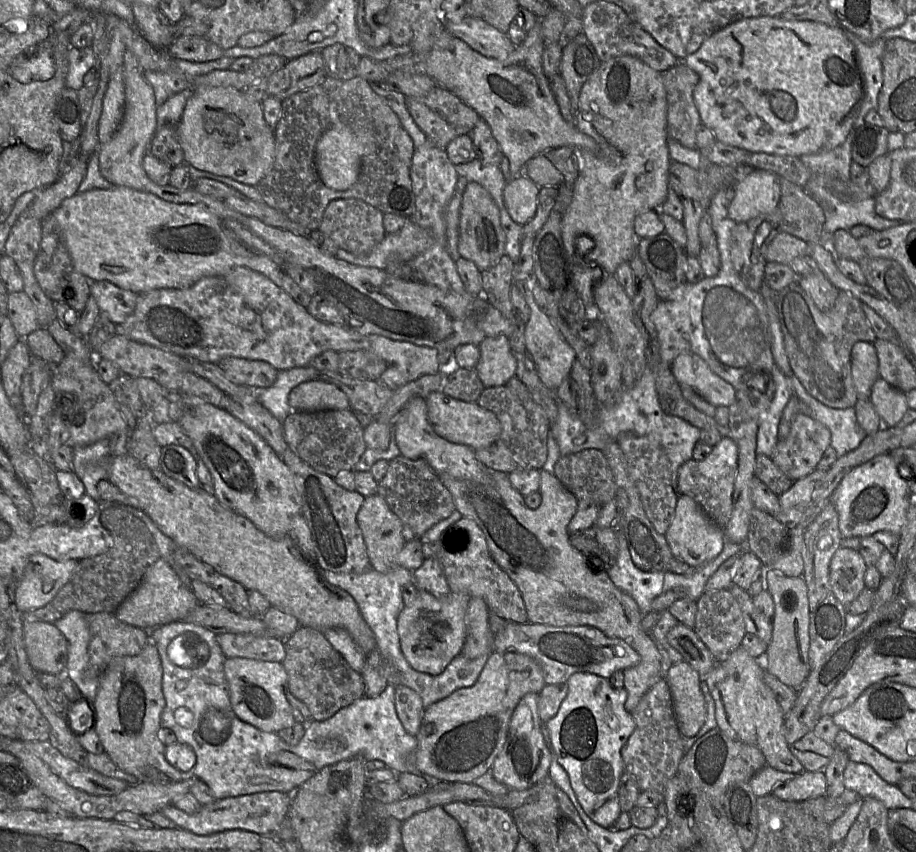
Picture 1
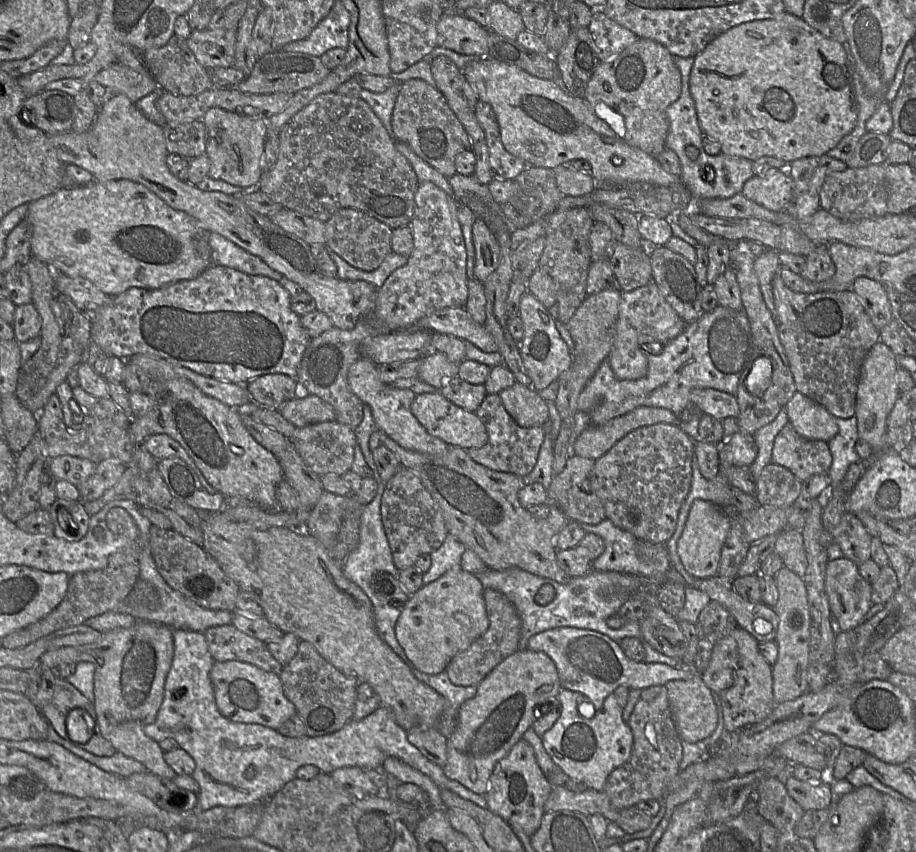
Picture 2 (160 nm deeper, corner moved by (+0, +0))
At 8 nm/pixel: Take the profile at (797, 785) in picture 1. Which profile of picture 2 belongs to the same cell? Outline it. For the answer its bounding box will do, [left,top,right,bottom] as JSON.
[785,776,832,811]

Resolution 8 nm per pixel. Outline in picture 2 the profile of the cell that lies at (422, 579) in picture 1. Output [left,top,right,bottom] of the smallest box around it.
[423,534,466,585]

